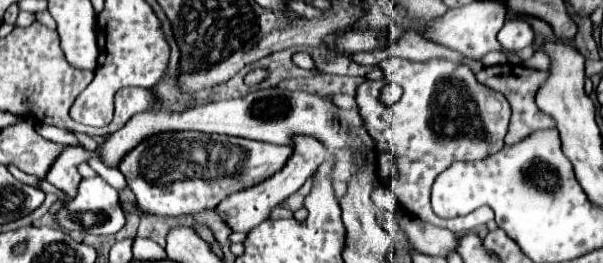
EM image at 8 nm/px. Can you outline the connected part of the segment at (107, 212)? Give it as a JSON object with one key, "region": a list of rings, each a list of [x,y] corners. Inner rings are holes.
{"region":[[[99,175],[83,179],[77,189],[77,195],[57,211],[55,219],[57,225],[67,231],[87,231],[95,235],[111,235],[125,225],[125,213],[121,209],[117,191]],[[85,211],[97,213],[101,221],[87,229],[79,221],[79,215]]]}

